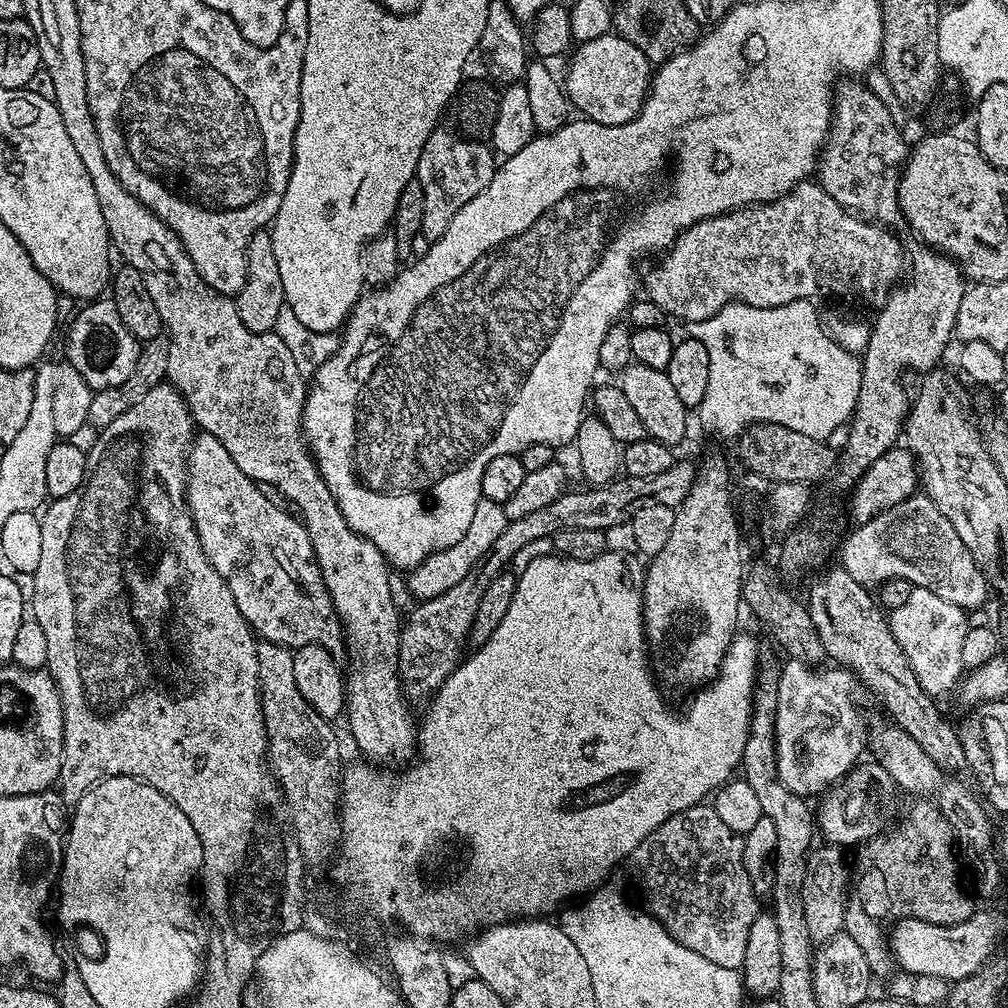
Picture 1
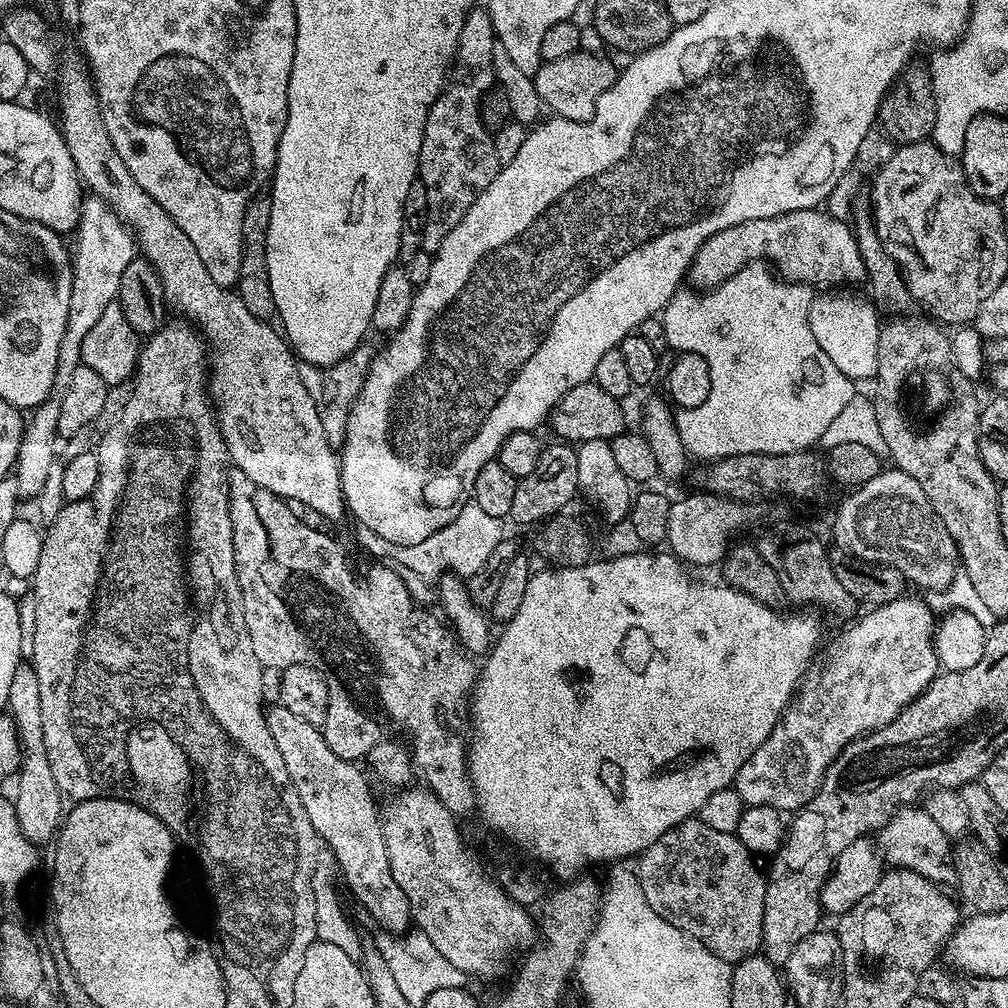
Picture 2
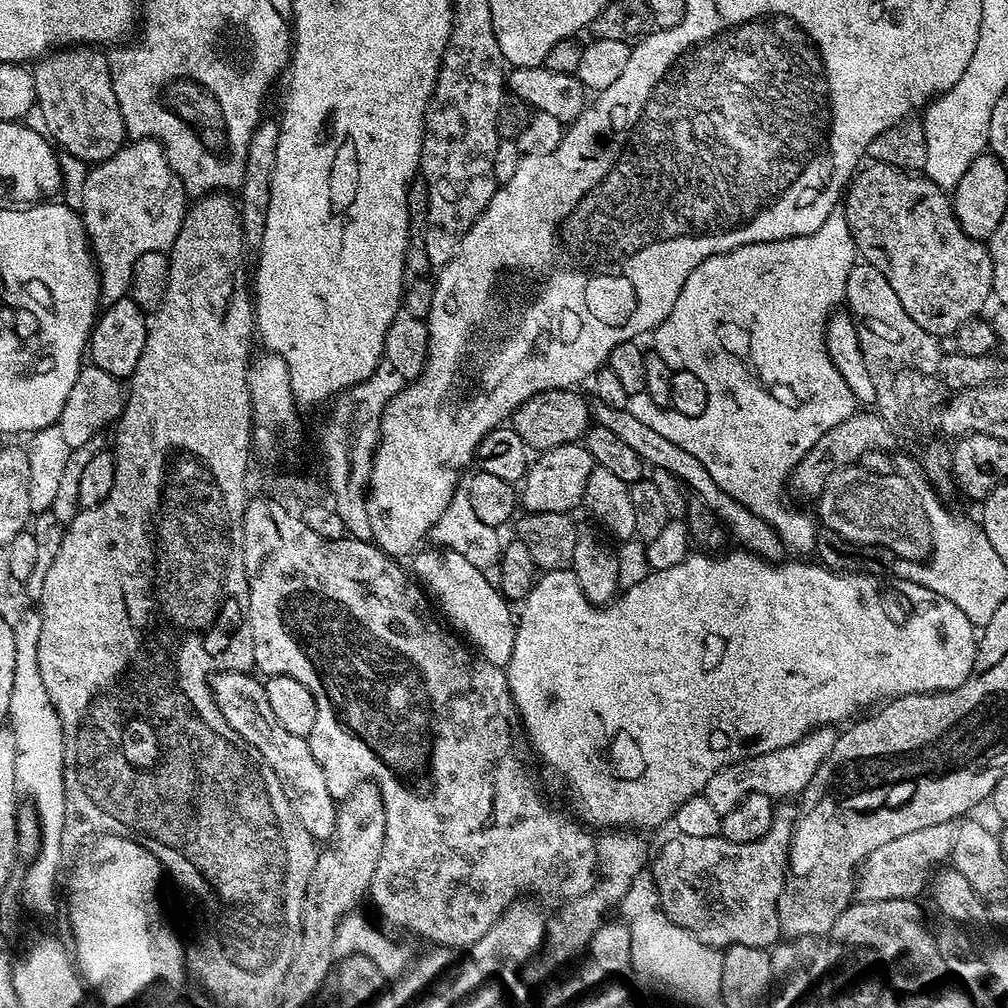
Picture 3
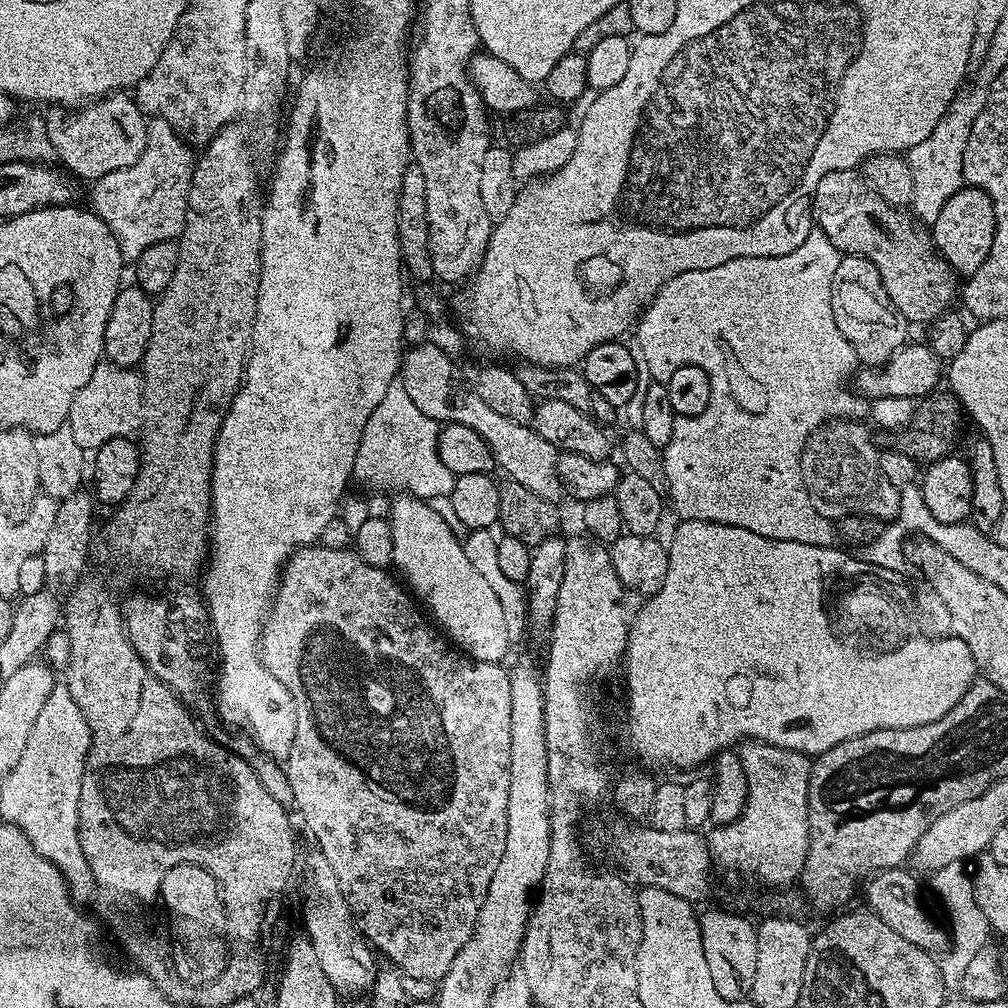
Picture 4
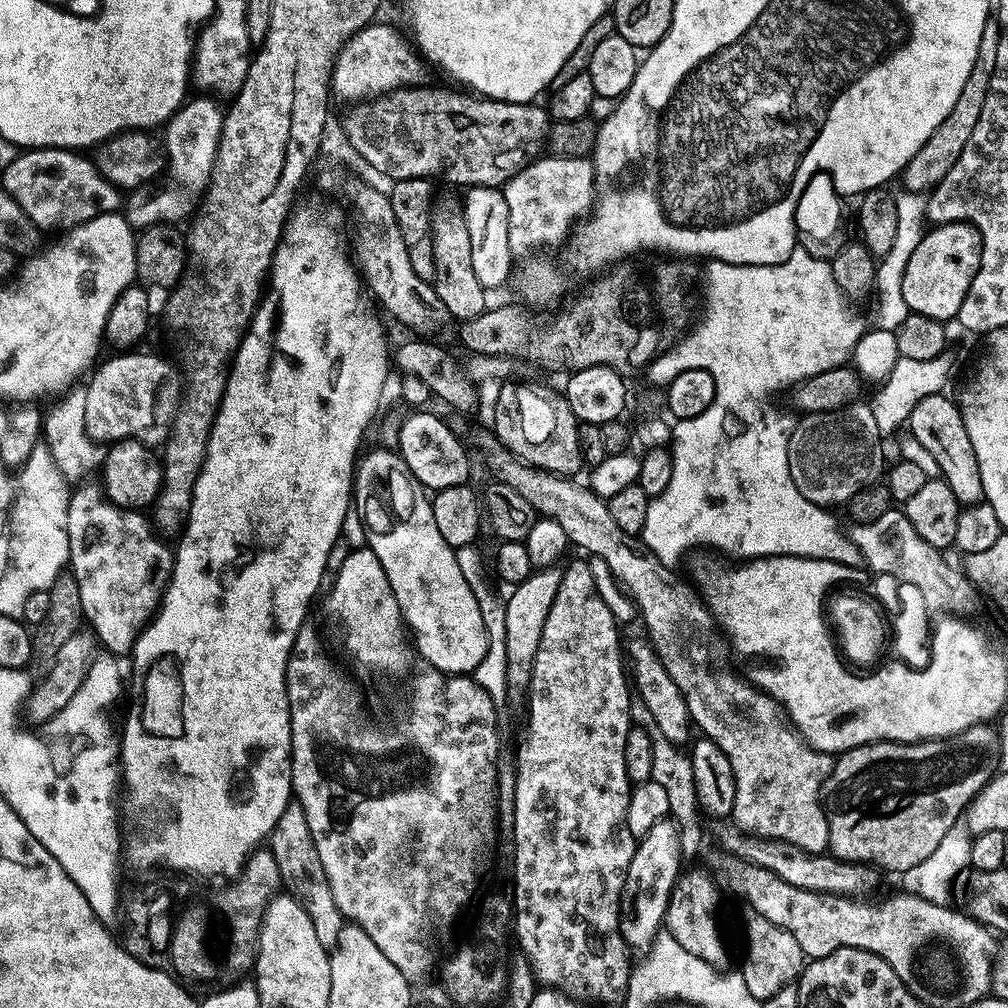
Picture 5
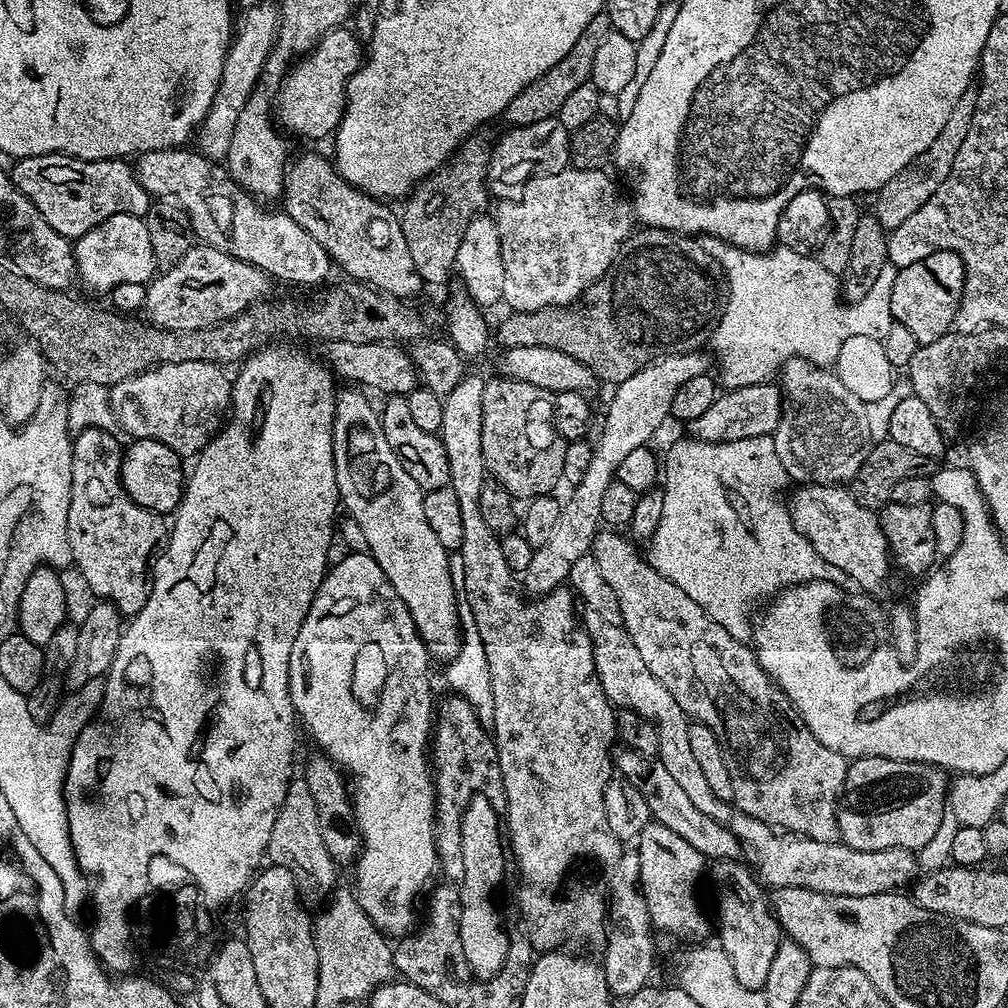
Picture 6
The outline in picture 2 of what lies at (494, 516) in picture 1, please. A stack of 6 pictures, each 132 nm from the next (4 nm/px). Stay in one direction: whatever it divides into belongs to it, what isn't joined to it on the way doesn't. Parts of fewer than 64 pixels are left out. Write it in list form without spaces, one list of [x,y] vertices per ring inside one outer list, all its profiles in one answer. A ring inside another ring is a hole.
[[[469,504],[462,508],[454,523],[448,523],[442,530],[435,531],[425,541],[410,544],[389,542],[369,527],[359,525],[356,542],[368,555],[378,559],[375,561],[393,562],[403,571],[408,570],[424,580],[434,582],[445,574],[467,578],[480,572],[495,546],[505,537],[506,532],[502,527],[503,521],[484,513],[481,507]]]

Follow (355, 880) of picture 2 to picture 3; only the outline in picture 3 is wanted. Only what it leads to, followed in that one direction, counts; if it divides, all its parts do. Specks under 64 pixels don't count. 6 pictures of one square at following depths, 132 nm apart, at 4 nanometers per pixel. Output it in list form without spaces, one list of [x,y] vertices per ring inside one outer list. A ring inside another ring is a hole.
[[[245,672],[213,673],[209,684],[215,698],[215,704],[222,711],[227,724],[266,758],[266,762],[270,764],[270,768],[274,770],[275,777],[278,778],[278,782],[282,786],[283,796],[290,802],[291,809],[294,810],[298,820],[302,822],[303,828],[311,834],[313,839],[320,842],[327,841],[333,837],[333,831],[336,828],[338,806],[334,797],[330,795],[328,786],[326,786],[326,778],[320,763],[314,758],[305,737],[290,734],[284,726],[272,719],[273,710],[270,708],[267,689],[262,682],[260,684],[255,678],[258,679],[255,675]]]

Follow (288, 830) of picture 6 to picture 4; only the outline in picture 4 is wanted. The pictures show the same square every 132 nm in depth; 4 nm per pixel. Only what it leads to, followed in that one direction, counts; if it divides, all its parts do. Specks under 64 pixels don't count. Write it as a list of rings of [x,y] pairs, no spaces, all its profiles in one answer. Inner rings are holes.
[[[312,850],[304,860],[304,888],[308,893],[304,896],[303,931],[312,941],[314,954],[318,954],[318,962],[322,962],[322,971],[330,978],[330,986],[334,986],[341,997],[356,998],[367,993],[378,971],[378,966],[372,962],[374,949],[360,933],[356,917],[348,909],[334,866],[326,862],[326,854],[319,850]]]

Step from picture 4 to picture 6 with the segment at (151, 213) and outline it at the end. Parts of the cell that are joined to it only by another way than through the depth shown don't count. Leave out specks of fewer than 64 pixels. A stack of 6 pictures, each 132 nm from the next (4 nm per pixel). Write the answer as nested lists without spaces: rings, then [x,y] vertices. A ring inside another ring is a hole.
[[[256,4],[253,8],[248,8],[244,12],[244,17],[239,17],[234,28],[232,43],[228,50],[228,57],[224,60],[224,73],[220,79],[220,88],[216,91],[212,105],[210,106],[206,118],[200,124],[194,136],[194,144],[198,151],[208,160],[217,162],[223,161],[230,150],[230,138],[234,138],[234,125],[238,122],[238,114],[242,112],[242,106],[250,98],[252,91],[255,91],[259,83],[260,74],[264,69],[264,63],[268,61],[268,53],[272,51],[272,46],[276,41],[276,32],[280,29],[280,13],[277,5]]]

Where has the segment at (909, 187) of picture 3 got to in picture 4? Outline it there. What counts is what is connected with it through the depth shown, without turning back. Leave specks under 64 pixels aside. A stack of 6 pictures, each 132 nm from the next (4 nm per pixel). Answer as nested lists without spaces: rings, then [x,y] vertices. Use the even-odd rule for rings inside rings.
[[[843,168],[837,172],[826,174],[822,182],[818,182],[816,192],[812,195],[812,211],[815,223],[825,238],[845,256],[864,256],[878,270],[882,282],[886,286],[886,294],[890,294],[890,302],[913,325],[937,320],[942,313],[953,307],[952,299],[957,299],[957,277],[948,267],[944,257],[936,251],[936,246],[927,227],[921,226],[907,211],[892,208],[877,192],[873,192],[859,171]]]

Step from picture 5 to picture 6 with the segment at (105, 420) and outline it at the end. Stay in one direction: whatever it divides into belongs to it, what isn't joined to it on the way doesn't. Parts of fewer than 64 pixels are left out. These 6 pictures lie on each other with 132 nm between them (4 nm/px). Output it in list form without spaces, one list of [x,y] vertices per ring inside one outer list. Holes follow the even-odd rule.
[[[183,362],[174,365],[160,364],[145,372],[134,374],[125,381],[111,386],[108,398],[109,406],[116,415],[117,425],[129,432],[129,437],[138,440],[162,442],[170,446],[181,458],[192,458],[200,453],[213,436],[220,431],[230,412],[232,403],[232,380],[225,369],[210,362]]]

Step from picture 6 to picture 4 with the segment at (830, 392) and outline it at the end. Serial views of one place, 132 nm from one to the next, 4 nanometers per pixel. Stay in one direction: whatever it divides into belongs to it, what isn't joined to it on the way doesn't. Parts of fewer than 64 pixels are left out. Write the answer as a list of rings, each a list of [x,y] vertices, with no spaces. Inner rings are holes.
[[[837,418],[828,421],[818,430],[810,434],[800,455],[800,469],[806,486],[806,494],[810,494],[810,502],[818,514],[830,521],[840,520],[844,516],[873,516],[881,522],[889,522],[899,515],[900,491],[892,485],[880,469],[880,452],[871,444],[872,432],[856,418]]]

